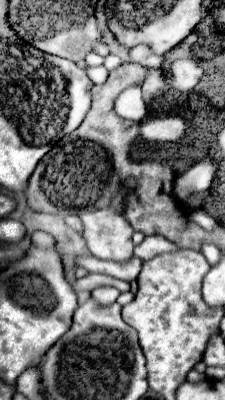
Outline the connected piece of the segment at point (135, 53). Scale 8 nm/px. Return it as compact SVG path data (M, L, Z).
M136 46L130 50L130 62L134 64L140 64L140 66L146 66L146 68L160 68L162 64L162 58L152 54L150 48L144 48L144 46Z

